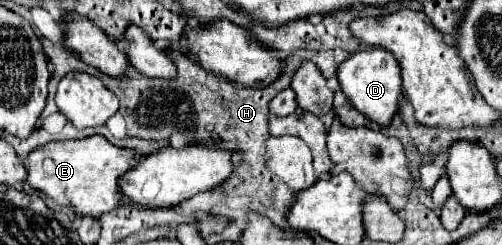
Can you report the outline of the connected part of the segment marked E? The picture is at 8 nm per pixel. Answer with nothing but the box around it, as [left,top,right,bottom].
[25,135,139,217]

